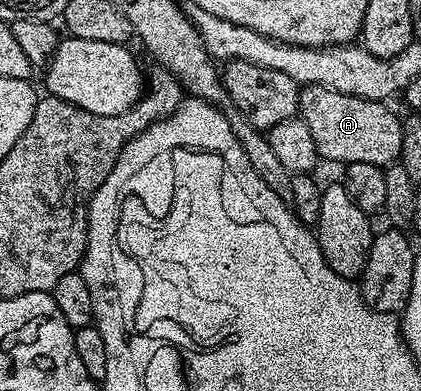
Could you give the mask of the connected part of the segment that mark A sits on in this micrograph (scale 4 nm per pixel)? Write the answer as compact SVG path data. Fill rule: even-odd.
M309 85L299 92L297 115L309 125L313 145L317 145L324 160L332 159L340 165L371 162L386 169L398 160L403 140L400 116L395 116L387 106L386 102L377 99L337 93L337 89L325 89L325 85Z

